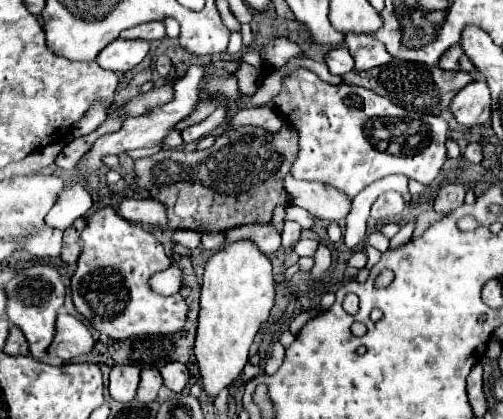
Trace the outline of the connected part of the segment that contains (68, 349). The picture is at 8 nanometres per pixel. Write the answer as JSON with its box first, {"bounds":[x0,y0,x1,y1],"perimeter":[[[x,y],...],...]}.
{"bounds":[47,313,95,361],"perimeter":[[[69,313],[57,315],[57,333],[47,351],[49,357],[59,357],[63,361],[69,361],[73,357],[91,353],[93,345],[95,345],[95,339],[89,327],[81,319]]]}

